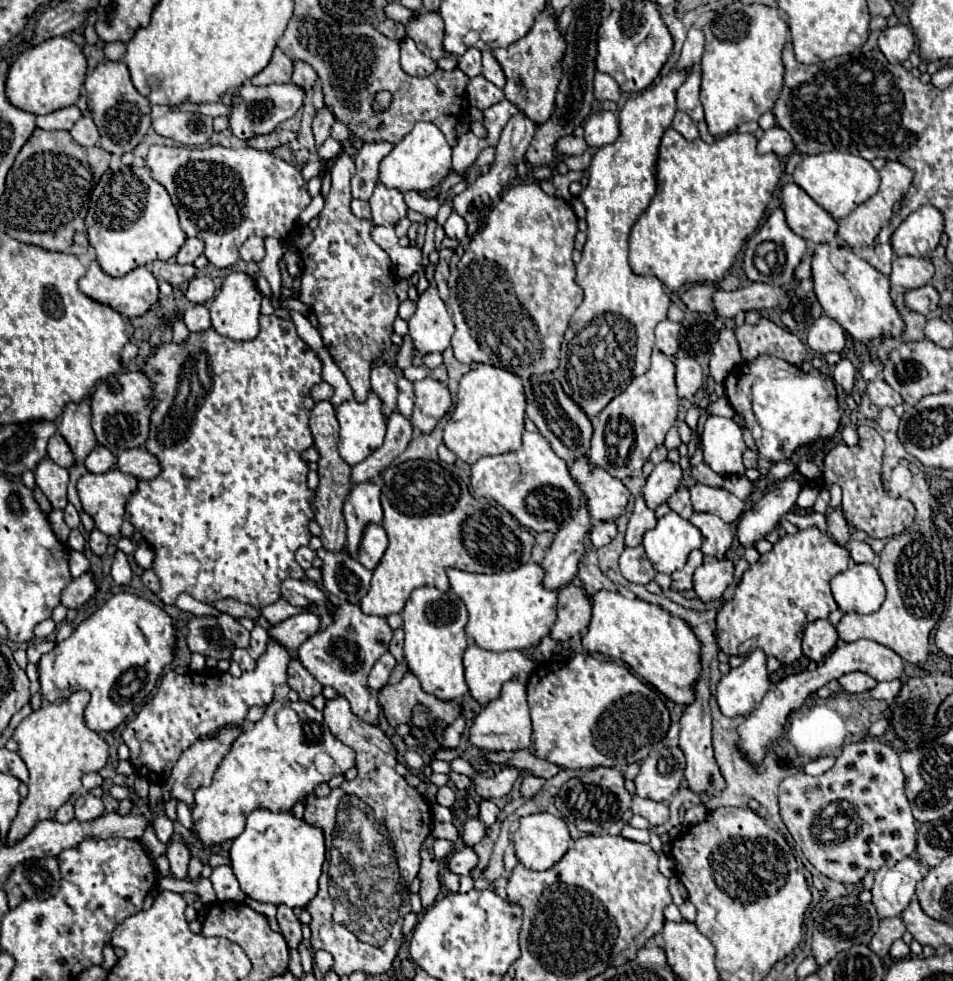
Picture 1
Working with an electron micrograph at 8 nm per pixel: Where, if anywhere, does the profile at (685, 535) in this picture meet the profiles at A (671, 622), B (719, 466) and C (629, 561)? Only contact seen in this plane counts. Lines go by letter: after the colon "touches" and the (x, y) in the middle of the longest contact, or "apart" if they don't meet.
A: apart
B: apart
C: touches (648, 558)

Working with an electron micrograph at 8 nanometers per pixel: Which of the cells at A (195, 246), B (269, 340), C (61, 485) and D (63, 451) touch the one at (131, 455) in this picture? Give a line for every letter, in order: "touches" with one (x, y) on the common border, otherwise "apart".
A: apart
B: touches (157, 460)
C: apart
D: apart

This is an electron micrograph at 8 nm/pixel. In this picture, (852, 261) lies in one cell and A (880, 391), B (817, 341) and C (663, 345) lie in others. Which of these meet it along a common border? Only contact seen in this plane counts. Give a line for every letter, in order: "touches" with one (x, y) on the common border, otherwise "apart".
A: apart
B: touches (837, 322)
C: apart

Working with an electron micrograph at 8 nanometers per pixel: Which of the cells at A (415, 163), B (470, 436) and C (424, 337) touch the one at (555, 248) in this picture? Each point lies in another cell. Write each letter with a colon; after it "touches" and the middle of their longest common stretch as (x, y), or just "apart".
A: apart
B: touches (499, 368)
C: touches (453, 324)

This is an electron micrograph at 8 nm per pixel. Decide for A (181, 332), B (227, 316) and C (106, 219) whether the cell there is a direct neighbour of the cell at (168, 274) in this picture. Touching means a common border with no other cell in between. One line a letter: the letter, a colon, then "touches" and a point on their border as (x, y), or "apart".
A: apart
B: apart
C: touches (160, 260)

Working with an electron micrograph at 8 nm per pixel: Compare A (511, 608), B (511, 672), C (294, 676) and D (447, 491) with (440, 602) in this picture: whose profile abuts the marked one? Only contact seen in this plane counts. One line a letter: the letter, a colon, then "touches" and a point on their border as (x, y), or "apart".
A: touches (465, 610)
B: touches (463, 670)
C: apart
D: touches (418, 588)

